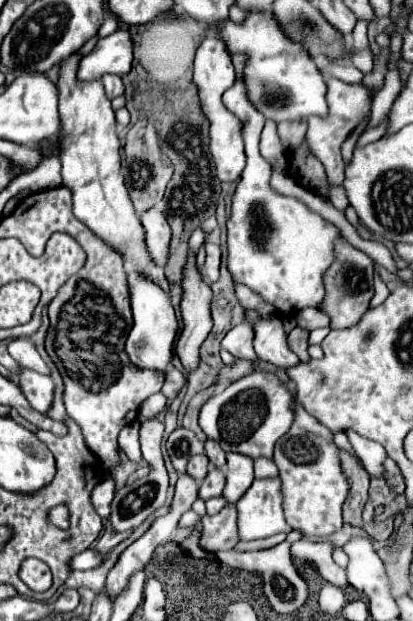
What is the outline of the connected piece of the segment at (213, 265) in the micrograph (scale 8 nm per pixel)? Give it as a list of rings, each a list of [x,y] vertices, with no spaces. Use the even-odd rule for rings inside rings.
[[[213,242],[205,244],[205,252],[207,252],[207,260],[205,260],[205,276],[207,280],[213,284],[219,278],[219,264],[221,264],[221,248]]]

